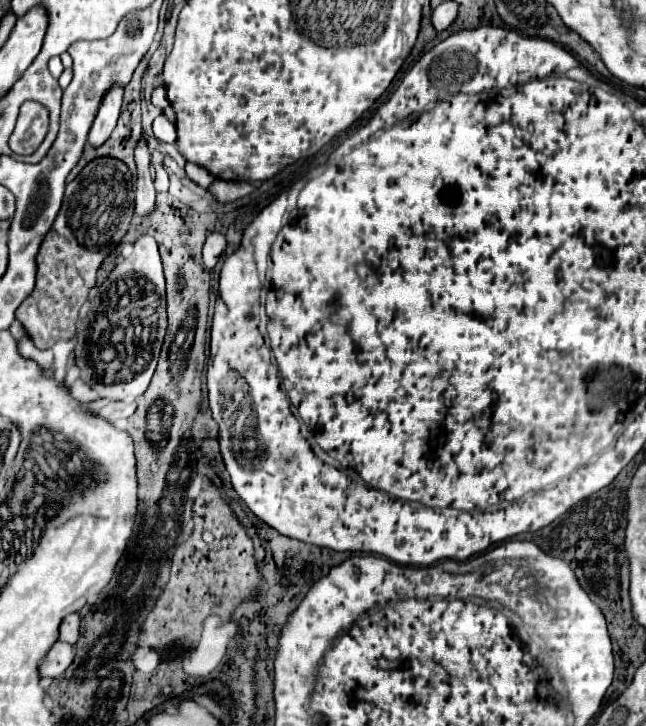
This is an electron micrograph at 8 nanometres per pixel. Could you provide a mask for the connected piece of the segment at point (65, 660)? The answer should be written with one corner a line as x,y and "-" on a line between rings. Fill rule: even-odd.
56,642
48,652
46,662
42,662
42,678
58,678
74,662
74,646
66,642

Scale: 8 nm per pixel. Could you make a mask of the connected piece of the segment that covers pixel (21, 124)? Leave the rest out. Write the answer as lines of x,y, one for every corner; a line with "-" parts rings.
24,102
20,106
20,116
16,130
10,138
10,148
14,154
30,154
38,148
48,132
48,112
42,104

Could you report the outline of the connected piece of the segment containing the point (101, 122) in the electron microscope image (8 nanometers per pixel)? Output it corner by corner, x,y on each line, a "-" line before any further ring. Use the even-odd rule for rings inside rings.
114,84
102,96
100,108
98,108
96,118
92,122
92,128
90,128
90,134
88,134
88,142
92,146
100,146
112,134
116,120
120,116
120,106
122,106
122,86

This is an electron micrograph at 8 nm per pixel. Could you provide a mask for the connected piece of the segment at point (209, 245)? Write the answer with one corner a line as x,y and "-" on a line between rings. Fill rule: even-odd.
210,234
204,244
204,264
208,270
214,270
220,256
226,252
226,238
222,234

